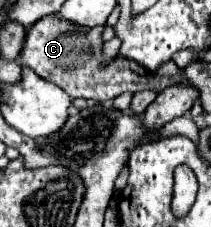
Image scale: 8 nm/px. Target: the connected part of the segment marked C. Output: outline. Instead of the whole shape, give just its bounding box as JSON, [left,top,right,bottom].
[18,16,184,102]

